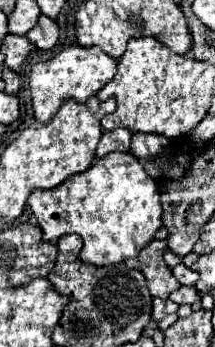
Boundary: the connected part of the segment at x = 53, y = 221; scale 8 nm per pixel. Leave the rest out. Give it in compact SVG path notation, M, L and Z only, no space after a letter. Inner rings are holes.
M108 153L108 157L96 159L88 171L72 175L56 189L36 189L28 197L28 205L44 231L46 241L56 241L62 235L76 233L82 237L82 261L92 265L112 265L124 259L136 257L140 249L154 237L162 227L162 205L156 181L152 181L140 161L132 153Z

